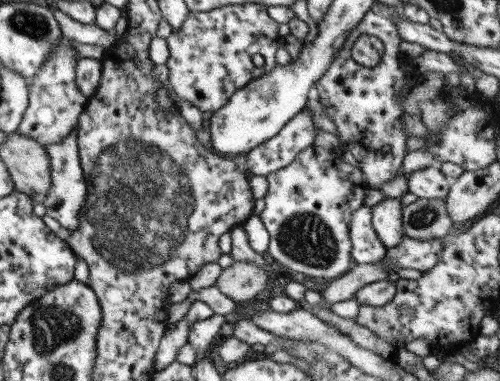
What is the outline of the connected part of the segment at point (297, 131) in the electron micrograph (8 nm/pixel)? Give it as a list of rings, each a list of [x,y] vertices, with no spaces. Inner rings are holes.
[[[305,107],[293,119],[290,119],[282,128],[277,132],[275,137],[257,145],[248,151],[245,166],[251,176],[263,175],[267,177],[269,173],[275,173],[279,169],[287,167],[291,161],[295,159],[305,148],[315,143],[316,134],[319,127],[315,125],[310,108]]]

